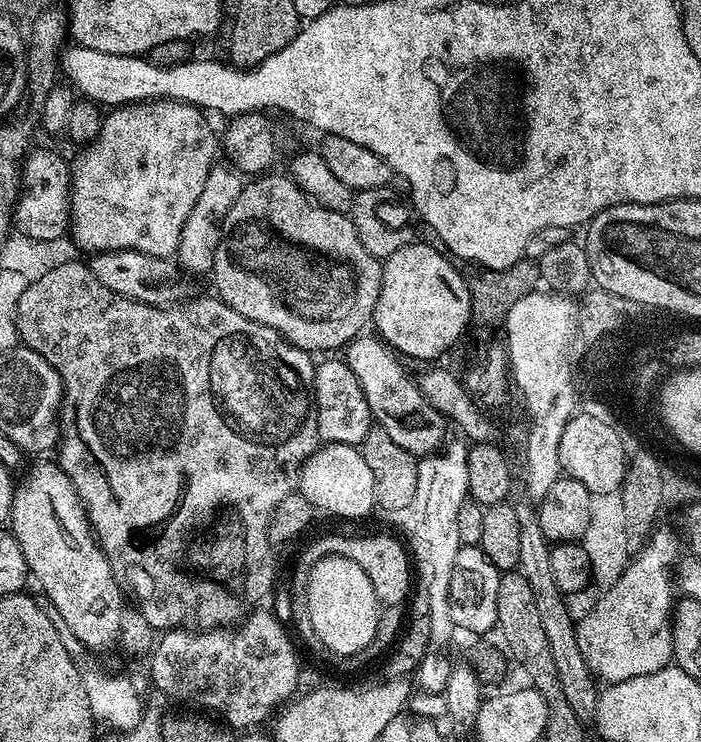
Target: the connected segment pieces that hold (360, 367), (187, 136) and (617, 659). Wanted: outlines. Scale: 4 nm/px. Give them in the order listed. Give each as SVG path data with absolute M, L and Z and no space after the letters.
M361 334L347 345L346 362L350 370L354 370L366 394L373 421L382 430L386 430L386 434L390 434L390 438L398 442L398 446L402 446L402 450L406 450L411 456L423 458L439 453L442 448L440 443L444 440L446 419L429 407L415 383L407 384L406 381L400 380L396 384L396 371L399 370L401 361L383 340L375 335L368 335Z
M146 100L134 104L125 104L111 109L112 112L103 117L100 132L83 149L84 152L70 164L70 234L72 240L84 252L101 254L105 252L140 252L146 256L168 258L172 251L180 245L180 231L184 228L186 218L190 218L190 210L194 202L198 202L198 194L206 186L206 178L214 167L212 158L218 152L218 136L204 125L205 113L194 104L183 104L181 100Z
M656 544L653 546L645 547L639 555L631 559L628 563L628 568L618 578L614 586L603 589L600 592L601 596L597 598L596 605L585 614L584 617L579 617L576 626L576 641L578 642L578 650L582 654L582 658L586 662L586 666L591 672L592 676L597 681L603 682L605 685L618 684L626 682L632 678L642 678L643 675L654 674L658 670L669 667L673 663L674 657L672 655L672 625L671 625L671 612L674 607L674 582L670 577L670 572L664 569L664 563L668 560L668 548L664 544Z

